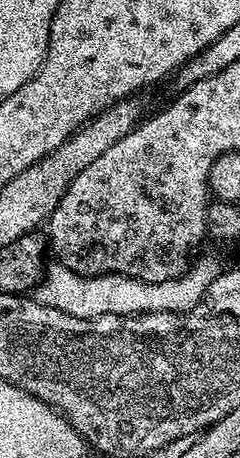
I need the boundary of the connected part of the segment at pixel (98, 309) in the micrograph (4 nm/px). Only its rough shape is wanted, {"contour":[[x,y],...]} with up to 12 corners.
{"contour":[[202,257],[174,281],[86,277],[54,259],[32,296],[68,315],[164,313],[205,298]]}

